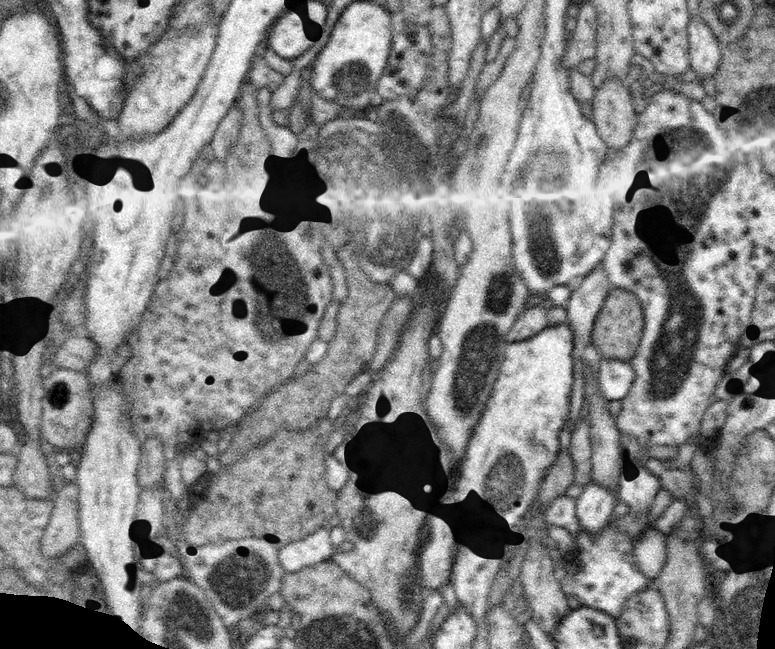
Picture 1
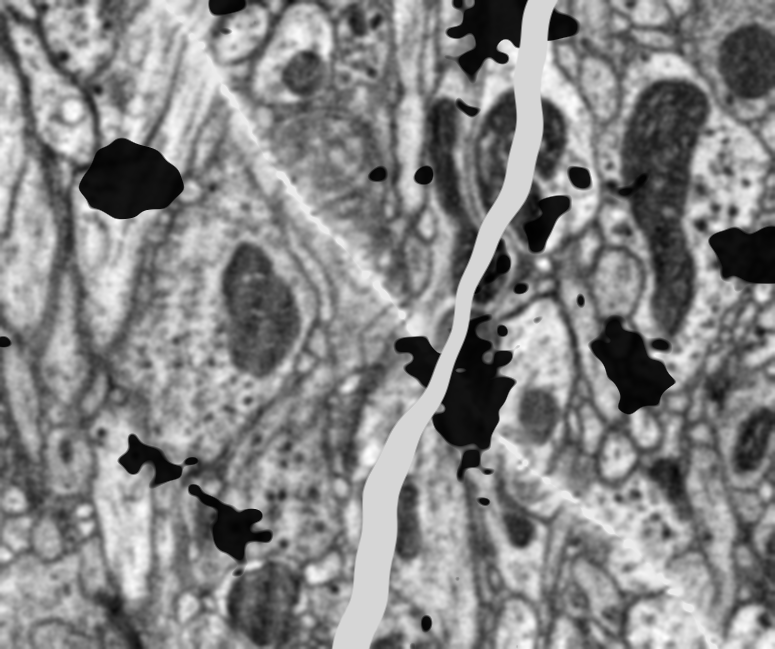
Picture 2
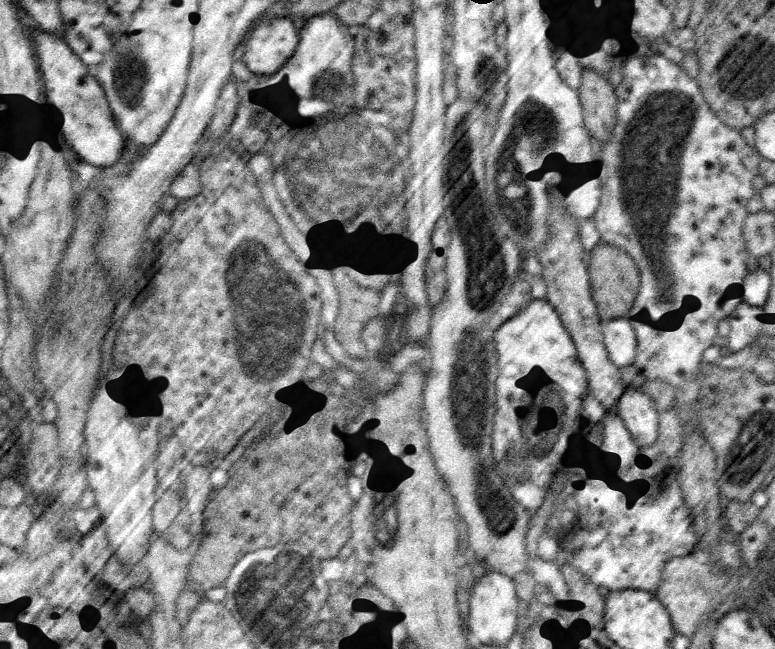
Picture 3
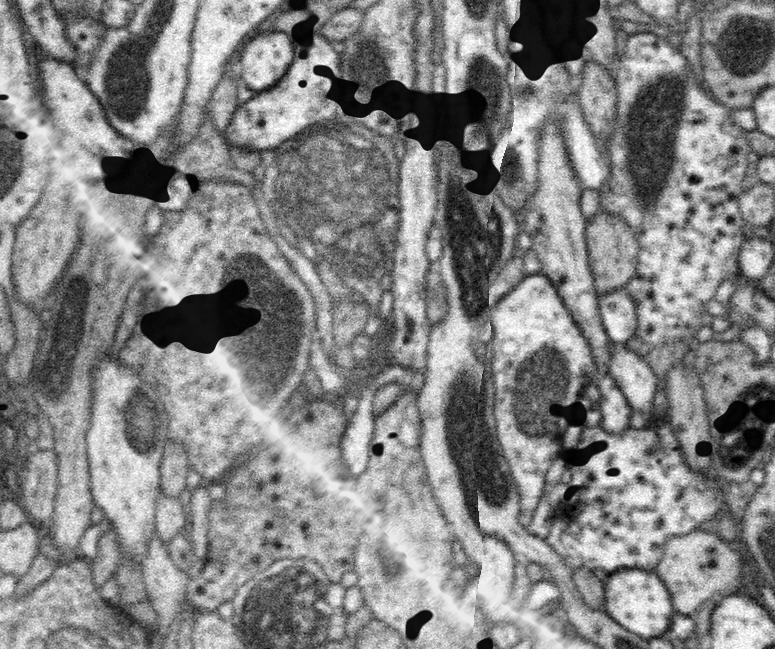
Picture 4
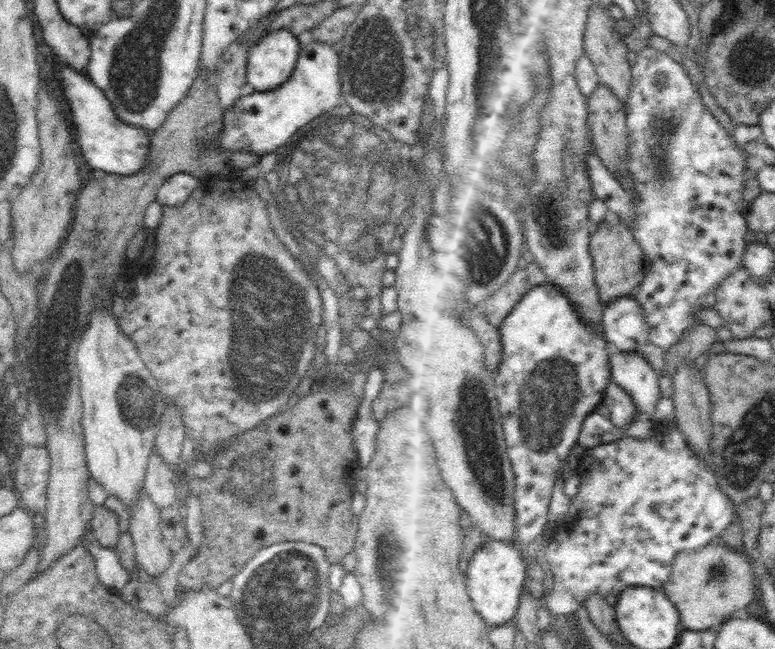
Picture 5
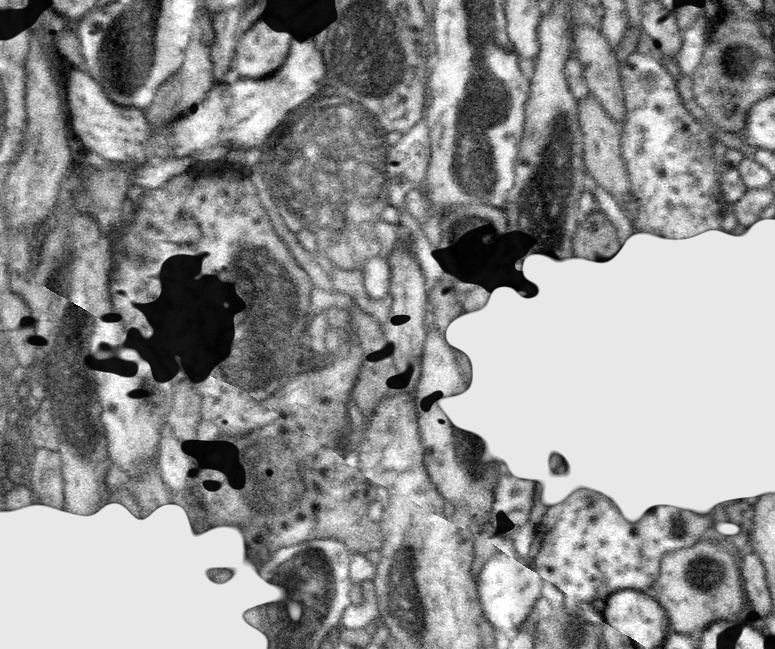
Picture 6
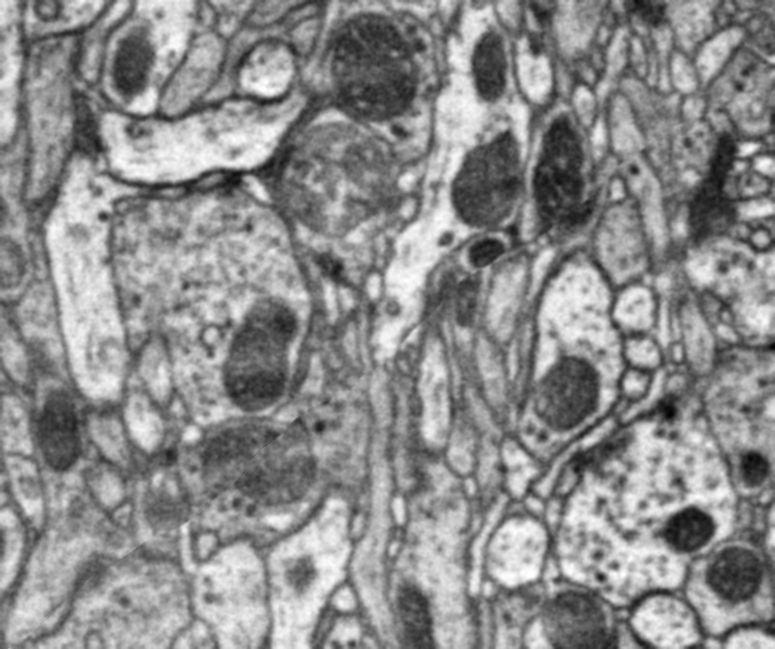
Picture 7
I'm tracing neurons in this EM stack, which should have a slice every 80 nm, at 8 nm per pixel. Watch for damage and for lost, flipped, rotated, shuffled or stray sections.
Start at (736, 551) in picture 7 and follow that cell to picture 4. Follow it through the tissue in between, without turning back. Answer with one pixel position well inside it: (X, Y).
(695, 565)

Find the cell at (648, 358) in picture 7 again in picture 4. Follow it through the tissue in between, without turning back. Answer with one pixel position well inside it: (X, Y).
(639, 382)

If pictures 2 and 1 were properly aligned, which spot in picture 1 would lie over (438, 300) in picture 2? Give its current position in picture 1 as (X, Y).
(463, 318)

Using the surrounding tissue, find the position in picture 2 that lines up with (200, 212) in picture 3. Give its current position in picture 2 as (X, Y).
(195, 217)

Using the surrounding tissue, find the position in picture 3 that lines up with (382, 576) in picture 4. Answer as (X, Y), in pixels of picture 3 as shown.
(378, 554)

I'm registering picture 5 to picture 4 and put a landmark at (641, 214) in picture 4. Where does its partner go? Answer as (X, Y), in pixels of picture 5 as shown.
(646, 229)

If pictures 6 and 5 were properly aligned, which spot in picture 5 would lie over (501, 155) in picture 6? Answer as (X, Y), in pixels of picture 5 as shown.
(515, 155)

